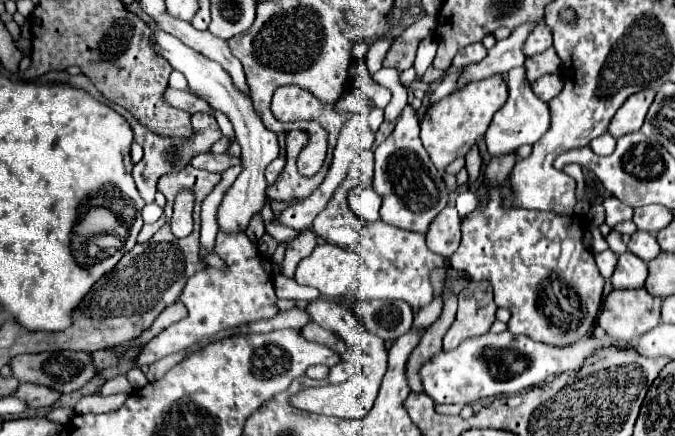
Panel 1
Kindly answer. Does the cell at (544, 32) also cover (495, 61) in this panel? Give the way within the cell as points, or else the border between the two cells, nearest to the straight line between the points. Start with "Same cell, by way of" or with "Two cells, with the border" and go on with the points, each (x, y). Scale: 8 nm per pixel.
Two cells, with the border (528, 56), (525, 55), (523, 47), (525, 46), (526, 38), (529, 38), (530, 32), (533, 32), (537, 28), (537, 23)

